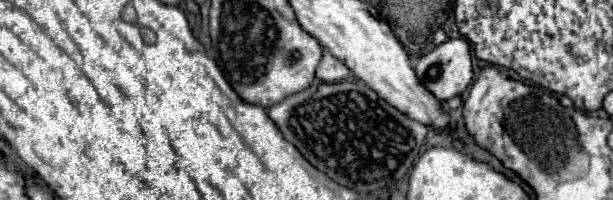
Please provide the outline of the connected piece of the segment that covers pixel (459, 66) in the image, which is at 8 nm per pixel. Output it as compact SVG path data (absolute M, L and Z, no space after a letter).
M464 38L448 40L424 54L414 66L418 80L434 94L438 102L460 96L474 78L472 54Z

